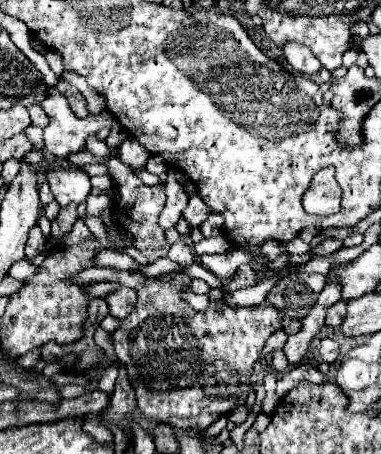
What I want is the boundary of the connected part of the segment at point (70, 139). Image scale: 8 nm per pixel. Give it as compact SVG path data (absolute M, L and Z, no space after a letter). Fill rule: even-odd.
M49 88L41 108L49 116L49 128L45 128L45 148L57 158L67 158L71 152L79 152L91 132L107 124L117 124L109 112L83 120L77 118L57 88Z

